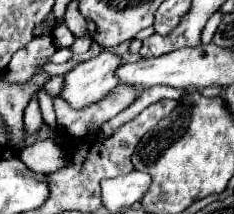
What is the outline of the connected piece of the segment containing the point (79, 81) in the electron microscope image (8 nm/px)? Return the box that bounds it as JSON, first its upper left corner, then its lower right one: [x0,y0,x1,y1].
[58,53,120,109]

